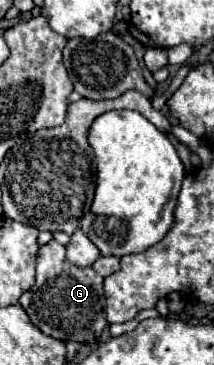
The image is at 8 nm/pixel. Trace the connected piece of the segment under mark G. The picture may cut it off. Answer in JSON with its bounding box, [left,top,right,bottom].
[20,240,108,342]

